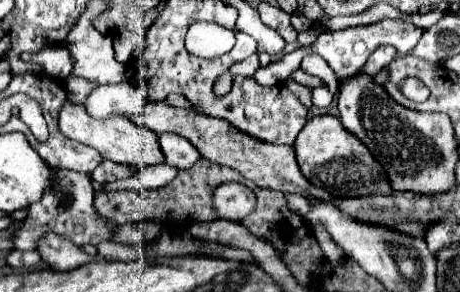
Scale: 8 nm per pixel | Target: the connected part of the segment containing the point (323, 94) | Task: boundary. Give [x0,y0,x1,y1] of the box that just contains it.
[313,87,333,107]

